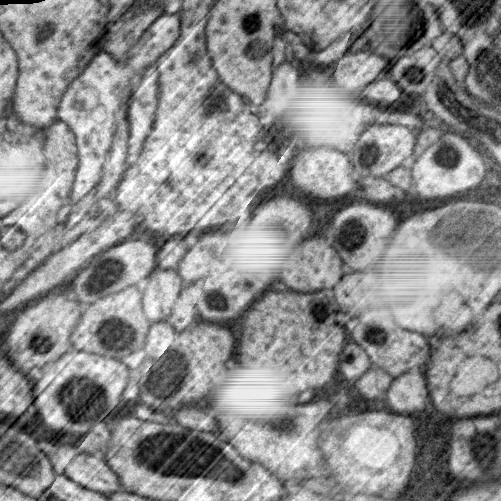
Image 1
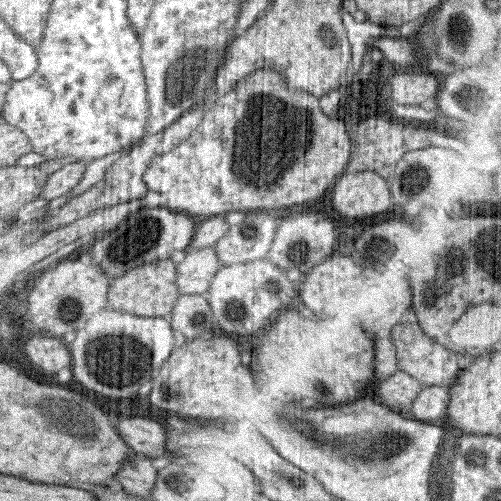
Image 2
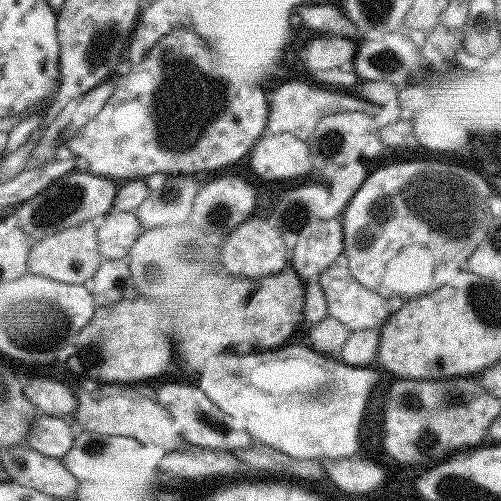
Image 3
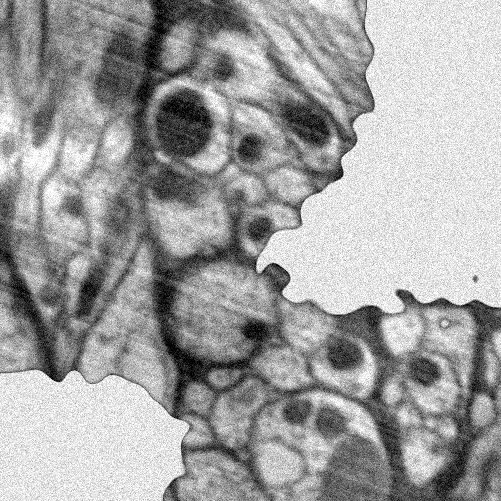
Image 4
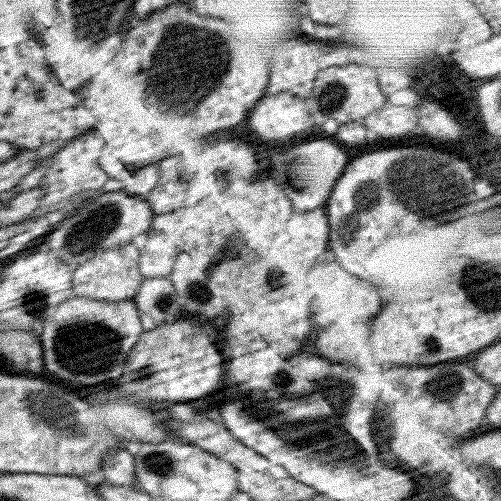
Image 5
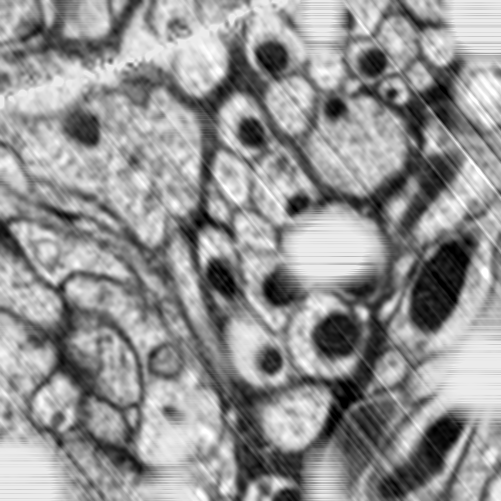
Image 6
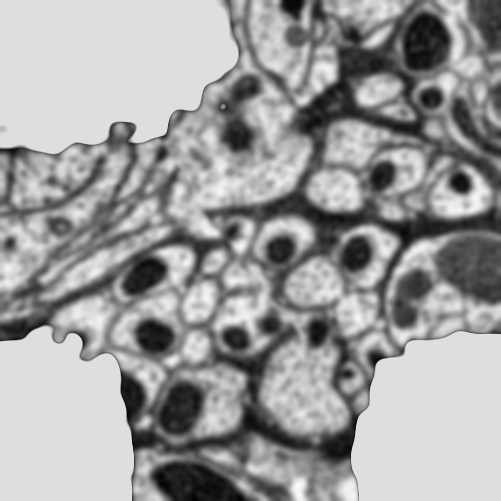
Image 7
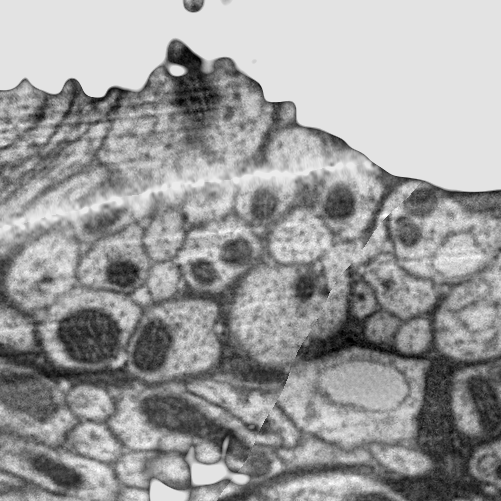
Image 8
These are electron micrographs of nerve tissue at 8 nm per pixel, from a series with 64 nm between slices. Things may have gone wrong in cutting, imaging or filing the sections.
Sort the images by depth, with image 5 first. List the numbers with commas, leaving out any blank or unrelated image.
5, 2, 3, 4, 8, 7, 1, 6

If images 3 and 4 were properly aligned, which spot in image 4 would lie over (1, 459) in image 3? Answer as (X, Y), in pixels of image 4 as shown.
(41, 118)

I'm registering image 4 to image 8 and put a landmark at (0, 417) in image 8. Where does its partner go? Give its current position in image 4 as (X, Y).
(94, 46)

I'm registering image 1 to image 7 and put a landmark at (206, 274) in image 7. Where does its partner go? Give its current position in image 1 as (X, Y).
(161, 271)

